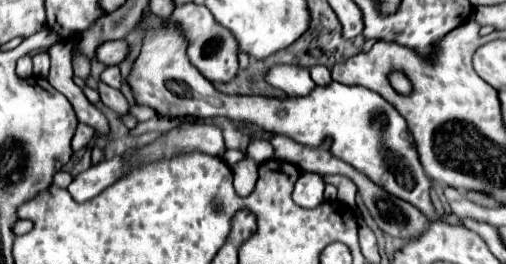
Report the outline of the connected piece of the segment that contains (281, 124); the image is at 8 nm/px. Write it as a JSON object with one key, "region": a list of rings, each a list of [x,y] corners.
{"region":[[[148,16],[146,20],[146,38],[144,38],[144,46],[141,48],[142,60],[146,60],[146,88],[152,92],[152,108],[160,114],[160,116],[194,116],[198,120],[202,118],[210,118],[210,116],[228,116],[232,120],[240,120],[240,122],[252,122],[258,128],[272,132],[272,134],[284,134],[290,136],[292,140],[306,144],[306,146],[320,146],[324,138],[332,138],[332,154],[342,158],[344,162],[352,164],[354,168],[358,168],[362,174],[366,174],[372,182],[380,184],[382,188],[386,188],[390,194],[414,204],[422,214],[430,216],[430,220],[442,218],[434,214],[432,202],[430,202],[430,180],[422,170],[422,164],[418,160],[416,148],[414,148],[414,140],[412,134],[406,130],[406,120],[386,102],[382,100],[380,94],[362,88],[362,86],[344,86],[340,82],[332,82],[330,86],[316,86],[308,96],[302,98],[264,98],[264,96],[226,96],[220,94],[196,68],[192,68],[192,64],[188,62],[186,56],[186,38],[182,36],[182,32],[170,24],[164,24],[162,18],[158,16]]]}

